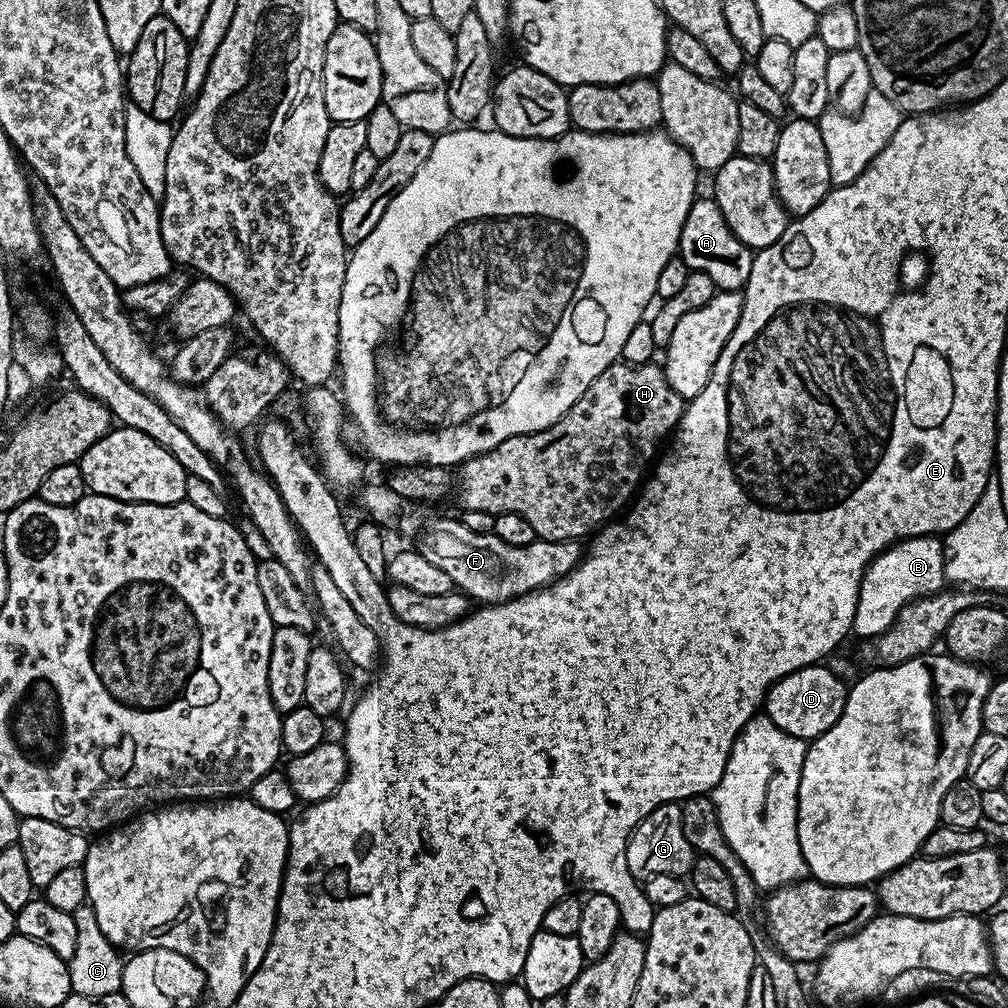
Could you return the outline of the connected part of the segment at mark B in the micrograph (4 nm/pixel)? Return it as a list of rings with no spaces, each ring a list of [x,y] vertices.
[[[909,536],[906,540],[898,540],[885,552],[879,552],[868,565],[862,578],[862,586],[858,594],[858,606],[854,610],[852,632],[860,638],[871,638],[882,634],[898,618],[900,611],[920,596],[930,596],[933,592],[945,587],[944,578],[944,542],[940,536]]]

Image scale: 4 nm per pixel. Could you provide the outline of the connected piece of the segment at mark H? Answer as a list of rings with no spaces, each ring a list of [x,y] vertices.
[[[617,362],[612,364],[606,370],[602,370],[602,374],[598,374],[598,378],[594,378],[594,382],[590,382],[586,394],[582,394],[582,398],[578,398],[578,402],[574,402],[574,406],[570,406],[568,413],[558,422],[551,424],[546,430],[531,432],[525,436],[506,438],[506,442],[498,442],[498,446],[494,446],[494,450],[484,452],[481,456],[470,458],[459,465],[458,479],[454,484],[458,496],[460,492],[461,505],[459,507],[466,512],[470,510],[491,512],[495,517],[502,514],[522,514],[522,518],[526,518],[526,522],[530,522],[530,526],[534,526],[537,537],[542,540],[579,541],[580,536],[591,537],[593,533],[603,528],[613,518],[619,517],[633,503],[634,497],[642,487],[642,481],[645,479],[646,473],[653,467],[654,461],[661,451],[660,440],[666,439],[667,436],[669,439],[675,433],[676,425],[679,424],[685,407],[686,402],[666,382],[666,374],[659,363],[626,364]]]

